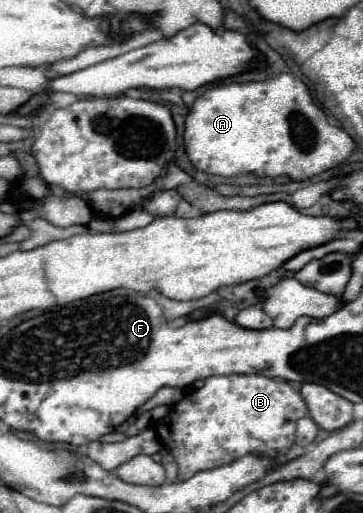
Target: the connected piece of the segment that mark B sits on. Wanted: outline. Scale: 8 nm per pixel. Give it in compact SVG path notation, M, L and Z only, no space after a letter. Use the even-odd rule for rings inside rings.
M230 374L230 376L210 376L204 386L186 394L178 404L174 404L166 418L156 424L156 432L162 444L172 452L178 462L178 480L188 480L196 472L218 468L234 462L246 454L266 454L266 456L286 456L294 444L296 422L308 414L302 396L284 380L272 380L262 374Z

